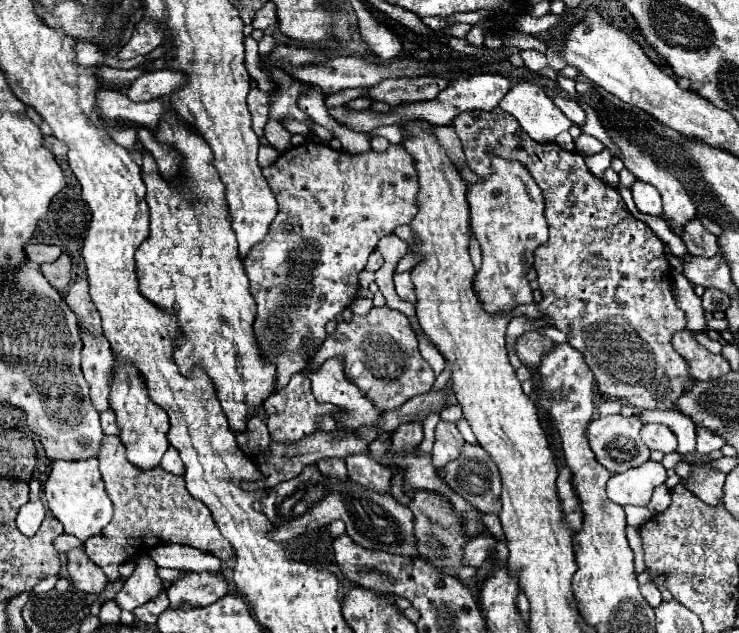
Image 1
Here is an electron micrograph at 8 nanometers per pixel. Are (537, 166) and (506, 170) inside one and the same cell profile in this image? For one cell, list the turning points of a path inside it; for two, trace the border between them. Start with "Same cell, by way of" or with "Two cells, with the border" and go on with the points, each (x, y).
Two cells, with the border (496, 154), (508, 160), (520, 161), (525, 166), (525, 169), (528, 169), (528, 172), (532, 174), (536, 184), (540, 186)

